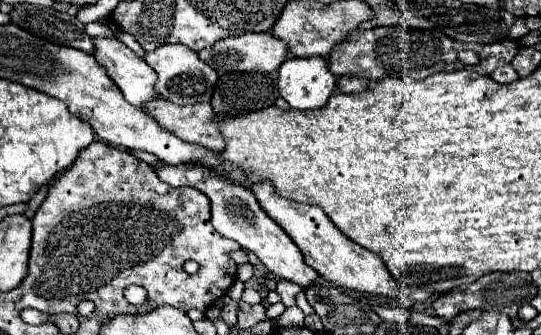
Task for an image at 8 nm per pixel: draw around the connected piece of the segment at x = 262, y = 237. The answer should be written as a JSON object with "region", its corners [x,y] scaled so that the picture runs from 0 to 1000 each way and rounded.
{"region":[[[298,487],[298,499],[287,504],[290,522],[320,552],[320,558],[360,558],[368,564],[372,576],[379,576],[390,600],[390,666],[394,678],[420,713],[431,713],[438,719],[449,743],[457,749],[468,749],[479,779],[512,827],[523,827],[523,833],[534,833],[556,857],[571,857],[575,845],[582,845],[590,833],[590,815],[582,803],[575,803],[564,779],[560,779],[560,761],[553,749],[553,737],[538,719],[538,707],[479,618],[471,582],[453,564],[453,558],[442,558],[438,546],[427,546],[420,534],[412,534],[409,522],[372,499],[372,493],[360,493],[360,487],[346,487],[346,493],[327,493],[327,499],[316,499],[309,487]]]}

